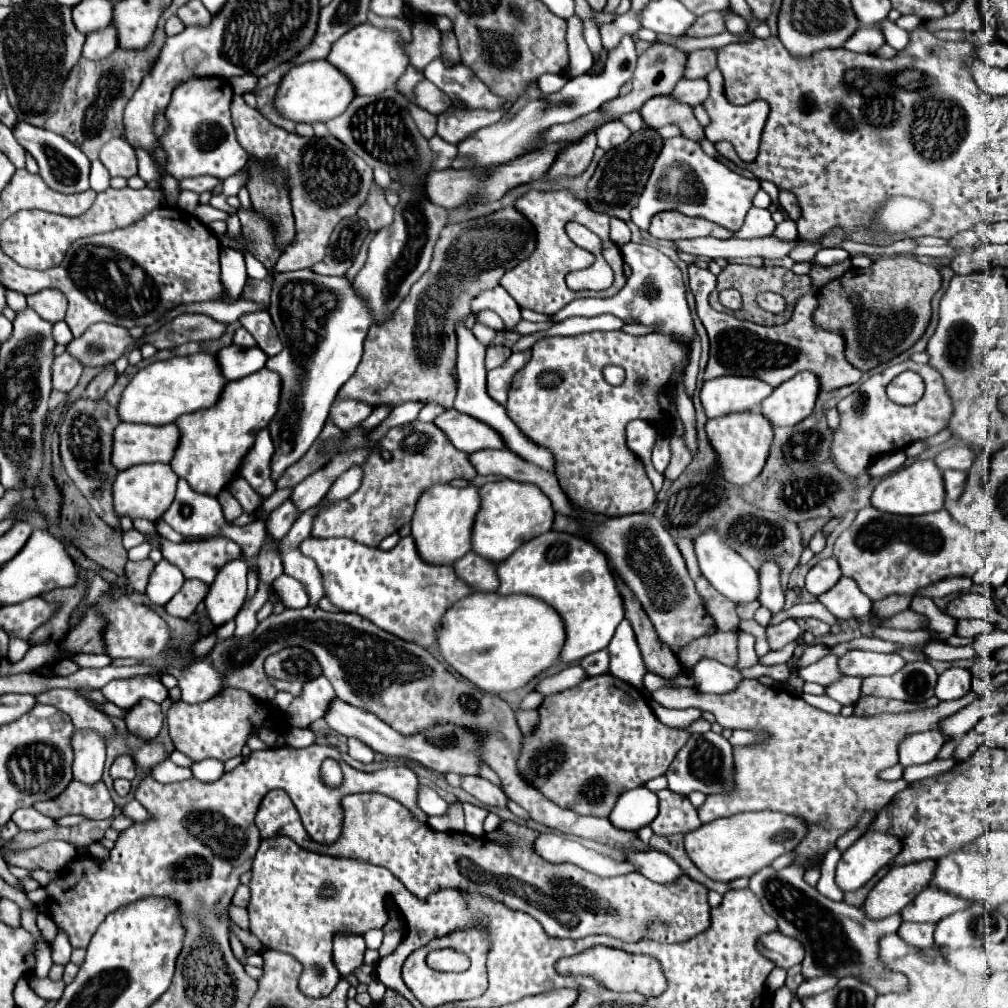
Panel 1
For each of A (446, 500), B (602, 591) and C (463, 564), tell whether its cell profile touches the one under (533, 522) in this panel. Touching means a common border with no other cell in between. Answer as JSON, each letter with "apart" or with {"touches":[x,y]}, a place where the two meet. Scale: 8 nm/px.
{"A":{"touches":[475,517]},"B":{"touches":[522,544]},"C":{"touches":[484,556]}}

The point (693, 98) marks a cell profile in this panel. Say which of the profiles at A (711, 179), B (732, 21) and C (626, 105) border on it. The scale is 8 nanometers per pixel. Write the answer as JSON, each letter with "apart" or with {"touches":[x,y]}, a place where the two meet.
{"A":"apart","B":"apart","C":{"touches":[675,85]}}

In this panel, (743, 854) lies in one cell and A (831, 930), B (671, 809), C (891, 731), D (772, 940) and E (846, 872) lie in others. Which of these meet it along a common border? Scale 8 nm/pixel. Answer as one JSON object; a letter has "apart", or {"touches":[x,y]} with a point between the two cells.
{"A":{"touches":[758,870]},"B":{"touches":[693,830]},"C":{"touches":[770,811]},"D":"apart","E":"apart"}

